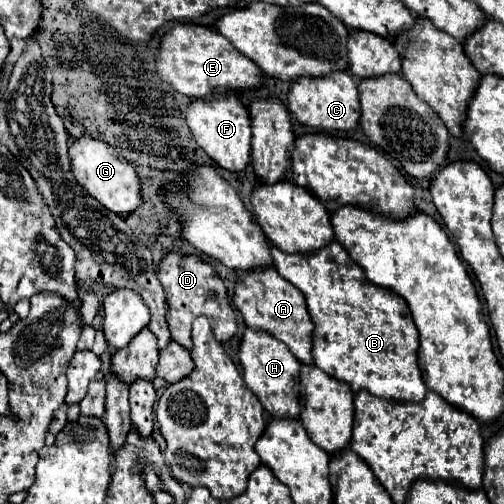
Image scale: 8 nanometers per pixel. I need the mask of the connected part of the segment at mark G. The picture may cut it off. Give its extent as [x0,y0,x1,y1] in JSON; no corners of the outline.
[70,137,142,213]

